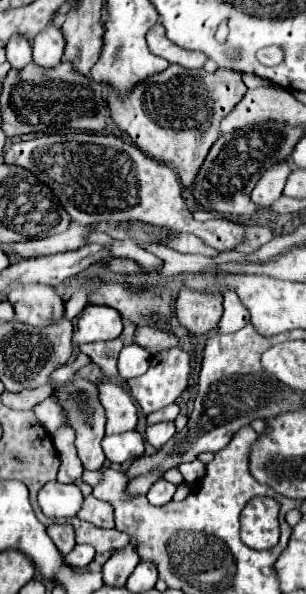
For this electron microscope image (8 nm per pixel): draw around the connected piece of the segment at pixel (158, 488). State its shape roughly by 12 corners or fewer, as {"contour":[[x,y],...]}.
{"contour":[[161,478],[149,488],[147,500],[153,506],[173,498],[175,484]]}

